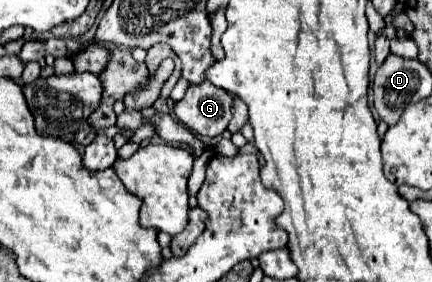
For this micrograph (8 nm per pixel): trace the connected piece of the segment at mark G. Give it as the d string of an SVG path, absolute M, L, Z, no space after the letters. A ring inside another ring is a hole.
M211 82L191 84L183 100L175 102L173 112L197 136L215 138L227 130L231 120L231 94Z

